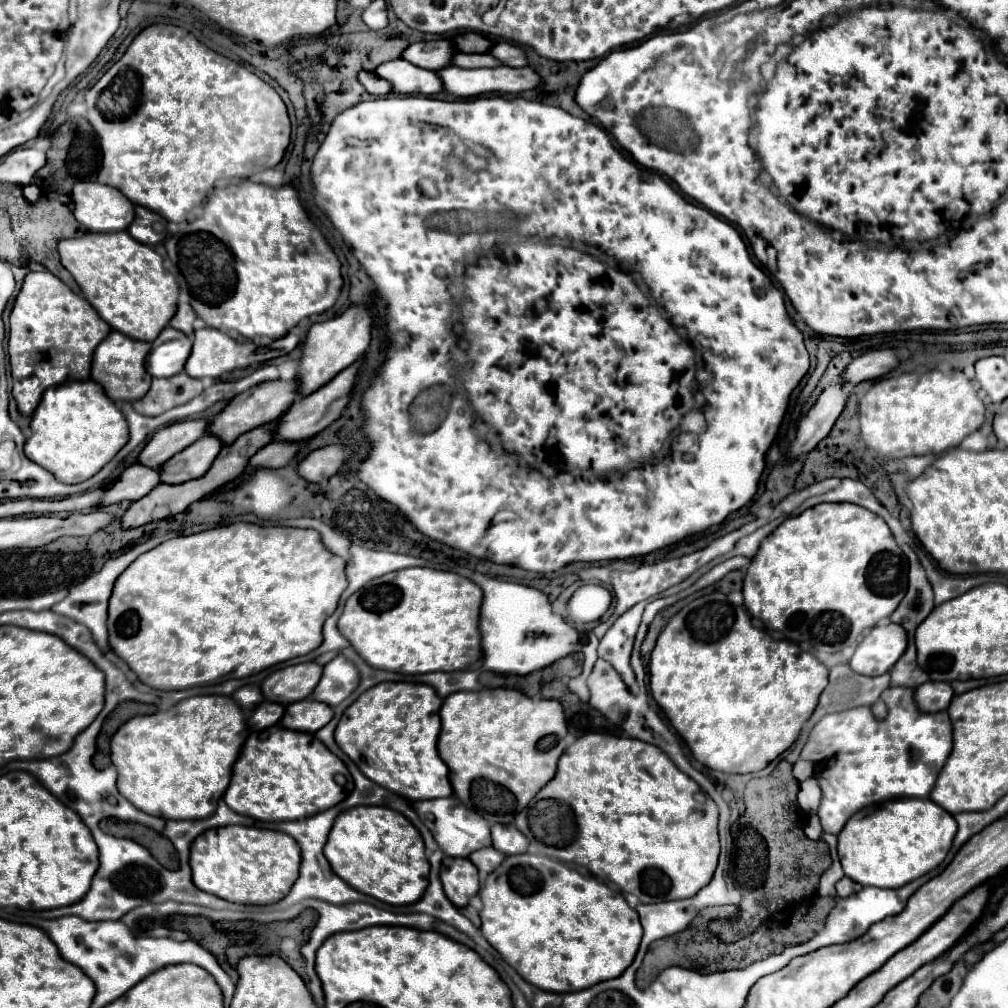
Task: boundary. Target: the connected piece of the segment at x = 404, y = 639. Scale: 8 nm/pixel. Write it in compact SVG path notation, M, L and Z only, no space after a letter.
M409 567L377 577L355 591L343 607L337 629L375 669L401 675L479 669L481 599L479 585L457 573Z

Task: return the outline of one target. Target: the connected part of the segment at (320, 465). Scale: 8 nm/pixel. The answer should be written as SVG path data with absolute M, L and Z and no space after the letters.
M329 445L317 451L311 451L299 463L299 475L311 483L321 483L331 479L353 455L349 447L343 445Z

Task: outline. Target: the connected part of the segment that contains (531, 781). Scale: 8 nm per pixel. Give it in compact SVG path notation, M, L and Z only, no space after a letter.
M481 689L481 691L459 691L445 697L441 705L441 735L437 749L441 759L447 763L453 785L453 793L467 809L473 809L481 817L493 823L513 823L515 815L521 813L529 801L539 793L547 781L553 779L557 771L557 761L565 751L567 723L559 701L541 699L531 701L515 689Z

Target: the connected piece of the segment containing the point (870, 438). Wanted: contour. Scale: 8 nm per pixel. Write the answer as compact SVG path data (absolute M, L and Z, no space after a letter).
M927 371L927 373L901 373L897 377L889 377L889 379L883 379L883 381L877 381L859 401L859 429L861 429L861 439L865 441L865 445L869 449L875 449L879 455L883 457L893 457L893 459L901 459L901 457L911 457L911 455L929 455L929 453L941 453L943 449L947 447L957 447L963 437L967 437L969 433L977 431L985 419L985 405L983 401L977 397L977 391L973 389L971 381L967 381L965 373L963 371L951 371L951 373L941 373L941 371Z

